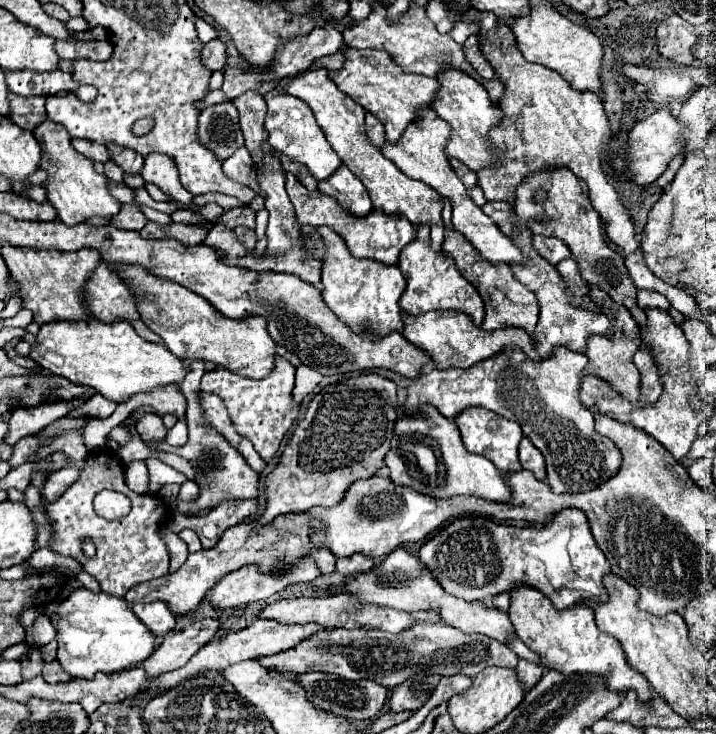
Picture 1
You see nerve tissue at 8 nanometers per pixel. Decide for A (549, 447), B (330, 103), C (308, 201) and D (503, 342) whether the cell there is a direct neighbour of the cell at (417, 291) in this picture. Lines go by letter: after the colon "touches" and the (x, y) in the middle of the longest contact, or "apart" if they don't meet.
A: apart
B: touches (430, 237)
C: touches (407, 244)
D: touches (446, 309)

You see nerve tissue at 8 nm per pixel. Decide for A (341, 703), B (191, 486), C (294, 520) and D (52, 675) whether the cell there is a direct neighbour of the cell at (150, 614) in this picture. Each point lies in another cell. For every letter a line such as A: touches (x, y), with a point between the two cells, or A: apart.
A: apart
B: apart
C: touches (154, 601)
D: apart

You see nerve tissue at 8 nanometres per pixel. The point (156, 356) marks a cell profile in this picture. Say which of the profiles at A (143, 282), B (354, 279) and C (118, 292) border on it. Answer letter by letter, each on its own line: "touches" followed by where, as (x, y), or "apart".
A: touches (171, 351)
B: apart
C: touches (132, 326)

